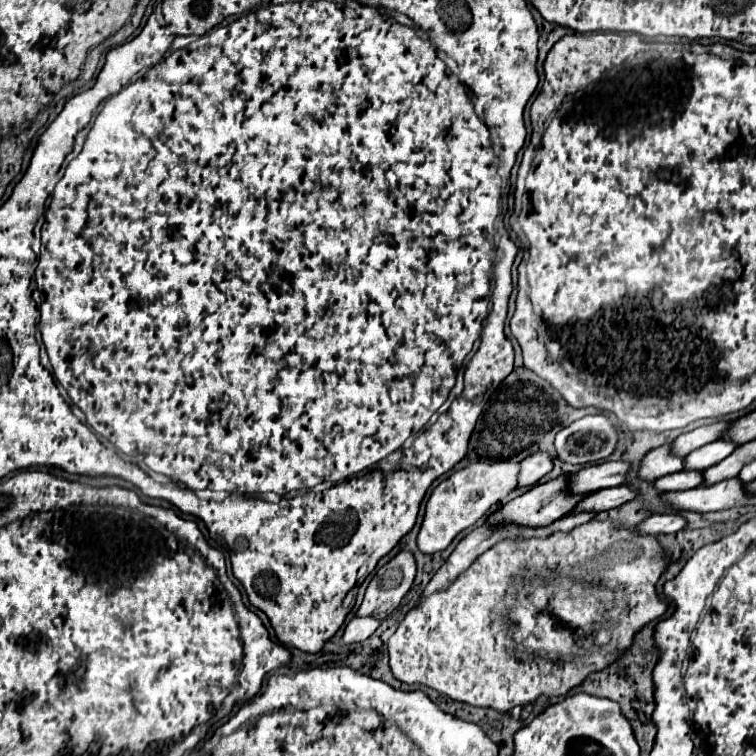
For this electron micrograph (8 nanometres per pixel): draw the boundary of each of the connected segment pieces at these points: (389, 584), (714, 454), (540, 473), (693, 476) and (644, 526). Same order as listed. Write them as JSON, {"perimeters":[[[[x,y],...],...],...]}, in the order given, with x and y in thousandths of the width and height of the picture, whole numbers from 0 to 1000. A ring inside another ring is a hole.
{"perimeters":[[[[528,729],[515,745],[509,745],[491,766],[483,792],[472,813],[493,813],[509,819],[520,806],[528,803],[536,784],[544,779],[549,766],[549,737],[544,729]]],[[[951,581],[946,586],[938,586],[917,599],[909,602],[909,612],[906,612],[906,620],[917,620],[917,618],[927,618],[927,620],[935,620],[935,618],[943,618],[948,615],[951,610],[956,610],[959,604],[964,604],[970,597],[972,597],[975,586],[970,586],[967,581]]],[[[708,599],[689,610],[689,628],[687,644],[708,642],[716,631],[721,631],[731,620],[731,607],[726,599]]],[[[898,623],[890,628],[880,628],[880,634],[869,634],[866,644],[874,649],[901,649],[930,642],[930,623]]],[[[885,679],[885,681],[861,681],[848,694],[843,694],[843,700],[848,705],[872,708],[872,705],[896,705],[906,700],[906,694],[909,689],[898,679]]]]}

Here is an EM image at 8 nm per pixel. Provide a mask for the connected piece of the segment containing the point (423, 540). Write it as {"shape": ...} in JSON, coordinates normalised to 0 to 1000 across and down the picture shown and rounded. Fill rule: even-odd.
{"shape":[[[657,610],[657,612],[623,612],[597,631],[583,636],[562,671],[562,687],[552,710],[560,731],[578,731],[594,724],[594,718],[618,697],[626,697],[657,663],[673,655],[684,644],[687,612]]]}

